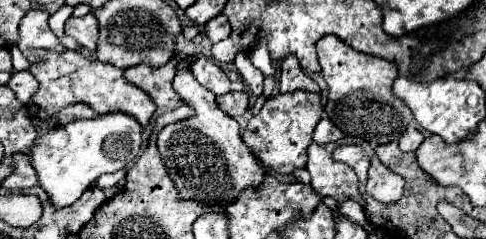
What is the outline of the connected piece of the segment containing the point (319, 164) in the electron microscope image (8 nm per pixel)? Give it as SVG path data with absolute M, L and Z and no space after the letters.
M345 137L337 143L327 143L327 145L317 145L311 143L307 153L309 153L309 161L307 161L307 171L311 173L311 185L319 195L329 195L329 197L337 197L337 201L345 201L349 197L359 199L361 193L357 191L357 175L355 171L333 159L333 149L337 145L347 145L347 143L355 143L359 145L359 139L353 137Z

